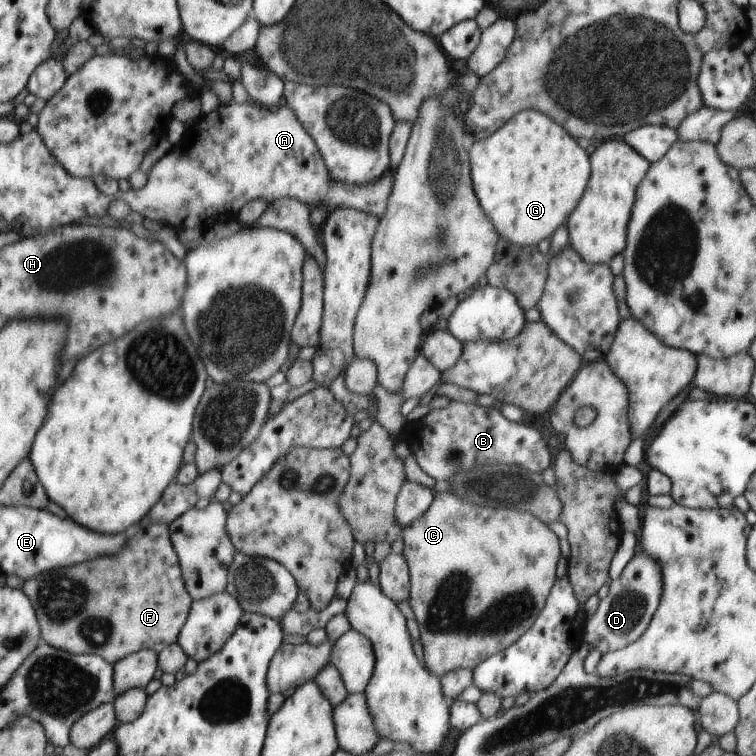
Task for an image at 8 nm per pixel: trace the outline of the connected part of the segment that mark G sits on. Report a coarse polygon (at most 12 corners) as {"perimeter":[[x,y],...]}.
{"perimeter":[[526,109],[469,146],[498,234],[551,238],[586,190],[589,155]]}

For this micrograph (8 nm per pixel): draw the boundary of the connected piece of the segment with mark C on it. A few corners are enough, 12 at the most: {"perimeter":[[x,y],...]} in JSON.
{"perimeter":[[450,492],[403,528],[426,668],[536,622],[560,543]]}

